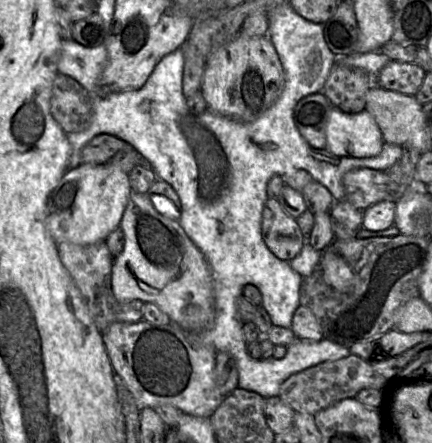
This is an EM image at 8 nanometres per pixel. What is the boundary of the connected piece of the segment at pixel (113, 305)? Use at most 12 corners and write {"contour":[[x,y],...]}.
{"contour":[[105,241],[57,246],[101,333],[143,319],[142,301],[113,294]]}

